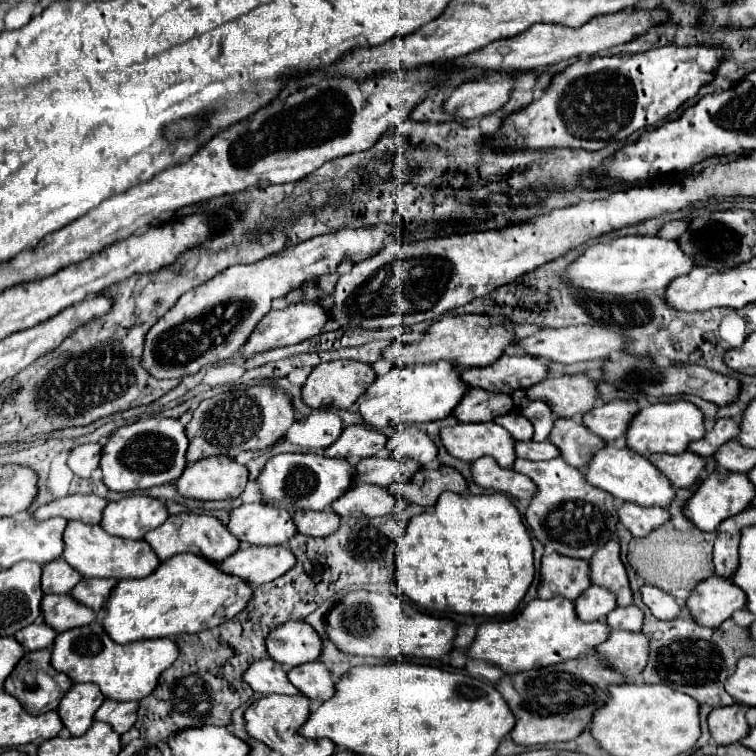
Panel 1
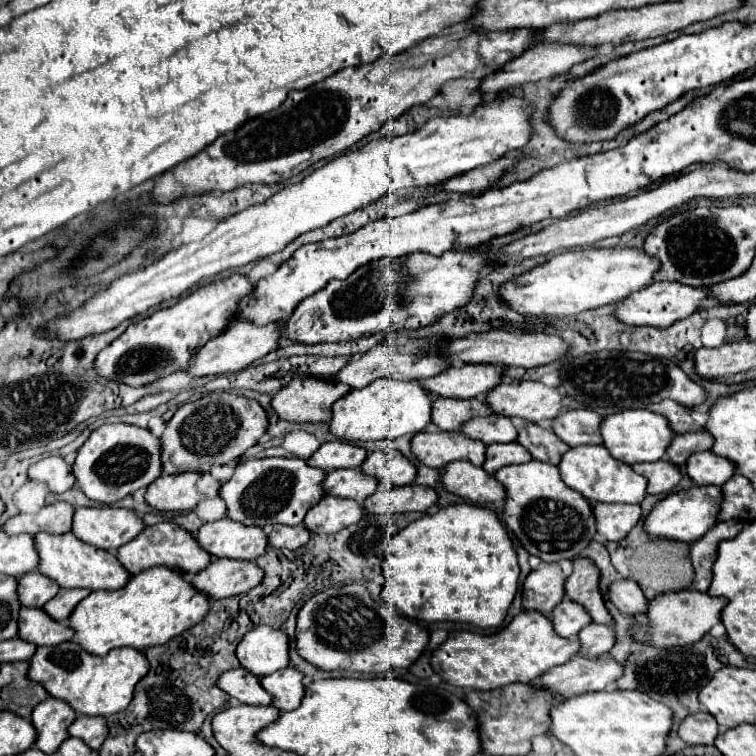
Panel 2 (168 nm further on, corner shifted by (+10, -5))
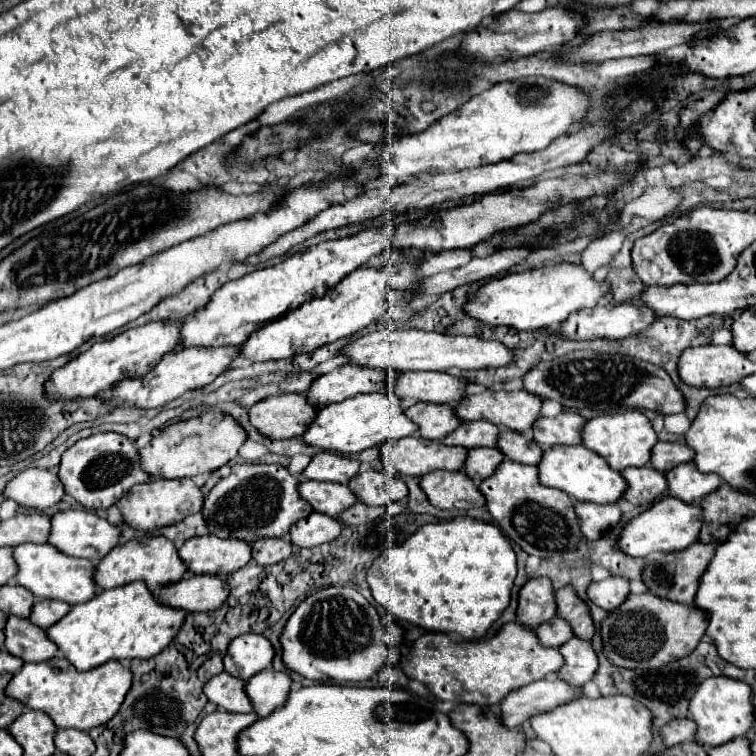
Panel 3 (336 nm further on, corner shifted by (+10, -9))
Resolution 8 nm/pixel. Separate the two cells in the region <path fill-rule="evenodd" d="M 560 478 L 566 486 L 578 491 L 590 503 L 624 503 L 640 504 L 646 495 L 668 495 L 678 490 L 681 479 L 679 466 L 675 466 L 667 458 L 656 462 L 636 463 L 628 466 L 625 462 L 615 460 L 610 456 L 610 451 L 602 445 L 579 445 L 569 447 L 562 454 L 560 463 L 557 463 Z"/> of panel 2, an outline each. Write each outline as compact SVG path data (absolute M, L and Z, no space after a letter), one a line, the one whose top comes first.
M579 445L569 447L557 463L560 478L566 486L578 491L590 503L640 504L645 500L647 480L636 474L625 462L615 460L602 445Z
M667 458L656 460L656 462L636 463L631 466L636 474L640 474L647 480L647 495L668 495L678 490L681 479L679 466L675 466Z

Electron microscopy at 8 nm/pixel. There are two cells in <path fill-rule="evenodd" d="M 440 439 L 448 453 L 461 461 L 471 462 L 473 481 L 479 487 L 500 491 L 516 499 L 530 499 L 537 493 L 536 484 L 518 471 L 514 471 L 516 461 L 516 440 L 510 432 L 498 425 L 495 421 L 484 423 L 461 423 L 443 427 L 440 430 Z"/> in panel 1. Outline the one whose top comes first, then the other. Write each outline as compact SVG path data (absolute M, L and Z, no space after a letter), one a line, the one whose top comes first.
M495 421L461 423L443 427L440 439L448 453L461 461L473 462L490 456L504 468L513 468L516 461L516 440Z
M490 456L471 462L473 481L479 487L500 491L516 499L530 499L537 493L536 484L514 468L504 468Z

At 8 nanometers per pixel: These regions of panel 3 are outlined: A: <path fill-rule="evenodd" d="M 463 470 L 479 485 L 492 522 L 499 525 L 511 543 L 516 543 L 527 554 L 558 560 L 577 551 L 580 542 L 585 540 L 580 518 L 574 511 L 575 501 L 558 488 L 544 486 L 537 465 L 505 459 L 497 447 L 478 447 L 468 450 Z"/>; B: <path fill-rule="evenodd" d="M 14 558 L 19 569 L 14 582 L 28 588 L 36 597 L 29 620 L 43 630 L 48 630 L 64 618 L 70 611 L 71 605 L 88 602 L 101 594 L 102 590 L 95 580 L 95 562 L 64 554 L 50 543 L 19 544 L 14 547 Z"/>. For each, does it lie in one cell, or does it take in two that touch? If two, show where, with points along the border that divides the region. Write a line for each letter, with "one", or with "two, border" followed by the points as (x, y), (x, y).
A: two, border (504, 458), (493, 472), (479, 485)
B: two, border (36, 598), (59, 599), (66, 601), (70, 605)

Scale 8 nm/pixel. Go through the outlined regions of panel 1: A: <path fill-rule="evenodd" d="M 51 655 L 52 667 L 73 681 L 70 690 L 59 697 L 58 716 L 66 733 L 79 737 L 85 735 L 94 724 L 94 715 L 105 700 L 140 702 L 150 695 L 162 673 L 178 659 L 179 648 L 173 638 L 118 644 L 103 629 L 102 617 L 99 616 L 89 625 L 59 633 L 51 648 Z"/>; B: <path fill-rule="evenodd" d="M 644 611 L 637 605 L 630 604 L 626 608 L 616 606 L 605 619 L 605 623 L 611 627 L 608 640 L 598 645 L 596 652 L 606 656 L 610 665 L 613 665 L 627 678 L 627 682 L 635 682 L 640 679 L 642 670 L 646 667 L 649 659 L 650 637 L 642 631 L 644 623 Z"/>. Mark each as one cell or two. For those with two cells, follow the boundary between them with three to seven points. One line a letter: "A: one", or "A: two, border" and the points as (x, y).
A: two, border (73, 683), (94, 683), (107, 699)
B: two, border (611, 630), (613, 628), (627, 631), (641, 630)

